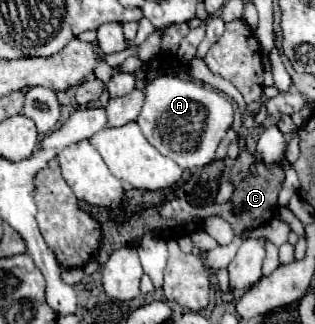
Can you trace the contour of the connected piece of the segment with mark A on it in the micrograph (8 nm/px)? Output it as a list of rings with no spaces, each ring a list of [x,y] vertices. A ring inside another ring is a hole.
[[[161,75],[145,89],[145,103],[137,123],[145,139],[165,157],[173,159],[181,169],[201,169],[215,159],[215,151],[233,123],[231,99],[219,95],[193,81],[183,81],[175,75]]]

